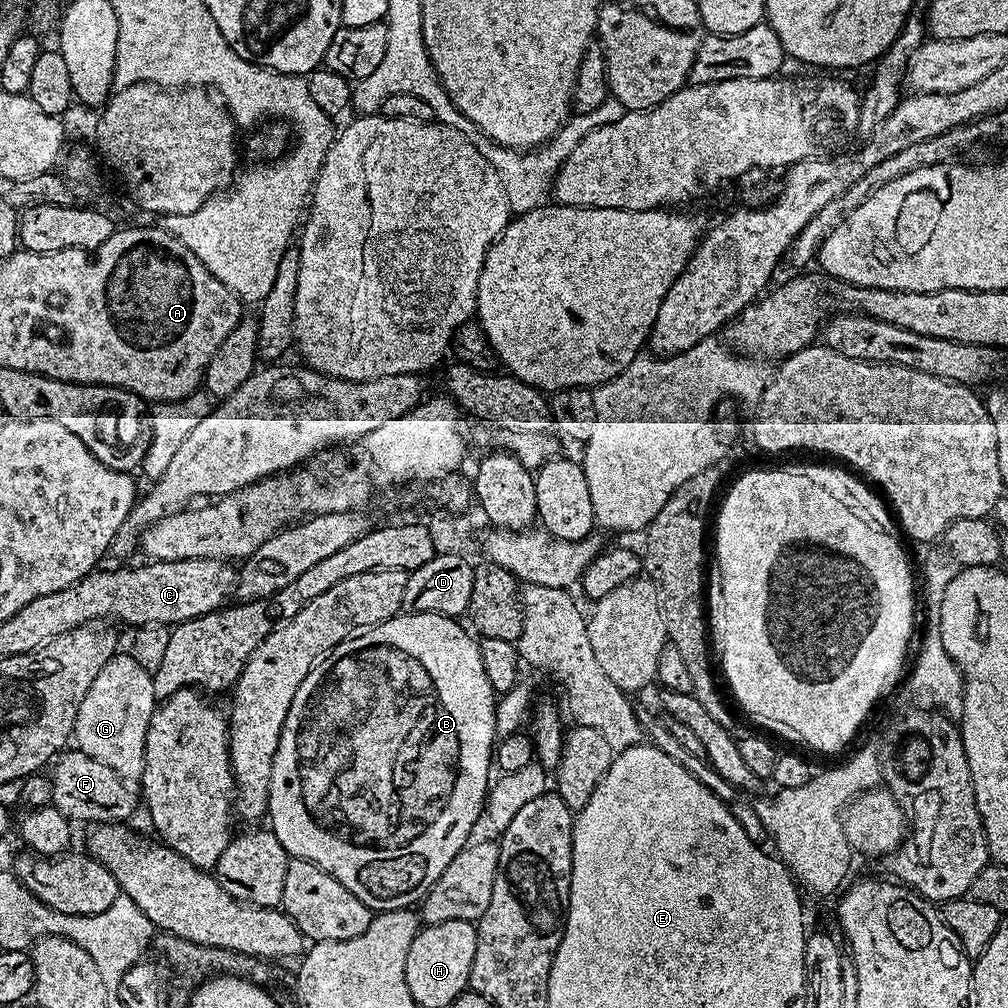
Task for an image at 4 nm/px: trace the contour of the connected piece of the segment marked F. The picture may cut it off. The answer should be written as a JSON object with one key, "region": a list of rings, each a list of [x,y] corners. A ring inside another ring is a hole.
{"region":[[[64,750],[55,757],[50,768],[53,784],[51,807],[57,808],[69,821],[89,820],[89,825],[114,824],[128,822],[132,811],[138,804],[138,796],[131,792],[129,785],[110,766],[98,762],[98,758],[90,758],[79,750]]]}

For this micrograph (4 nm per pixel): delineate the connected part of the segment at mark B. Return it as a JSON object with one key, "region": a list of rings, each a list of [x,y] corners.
{"region":[[[417,612],[397,614],[391,620],[361,631],[350,640],[343,640],[323,660],[316,662],[310,674],[306,674],[302,686],[298,686],[298,694],[294,694],[290,714],[286,714],[286,722],[282,726],[278,750],[274,754],[272,778],[268,782],[266,816],[272,819],[270,830],[278,842],[282,842],[289,857],[317,864],[342,882],[342,886],[346,886],[346,890],[350,890],[350,894],[357,896],[373,913],[392,912],[395,908],[411,909],[415,900],[416,903],[423,901],[442,870],[450,866],[454,854],[461,852],[464,845],[469,843],[471,836],[468,835],[486,808],[490,787],[488,771],[494,768],[494,745],[498,740],[498,696],[493,692],[486,670],[483,669],[479,643],[468,637],[469,629],[465,628],[453,617],[442,616],[439,612]]]}

